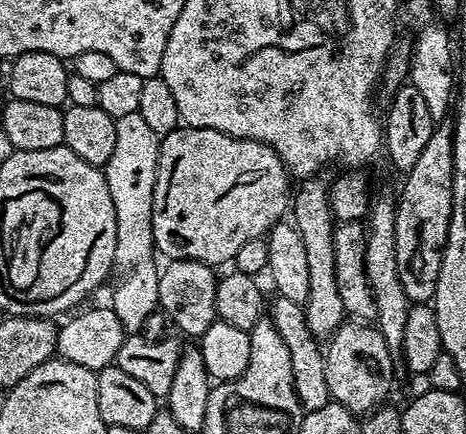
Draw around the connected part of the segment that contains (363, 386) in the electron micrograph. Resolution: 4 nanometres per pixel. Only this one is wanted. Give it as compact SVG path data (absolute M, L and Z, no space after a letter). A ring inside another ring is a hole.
M357 321L342 323L327 343L325 368L327 369L330 400L343 405L358 417L374 412L389 399L389 390L393 387L393 355L394 352L389 348L387 341L381 336L381 332L377 330L376 326L362 325Z

